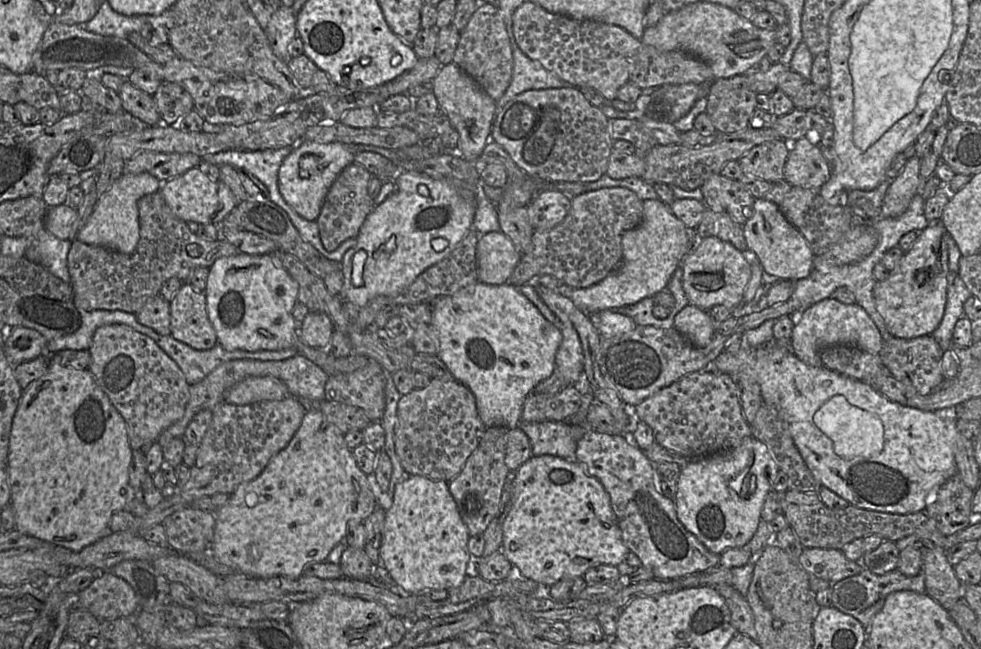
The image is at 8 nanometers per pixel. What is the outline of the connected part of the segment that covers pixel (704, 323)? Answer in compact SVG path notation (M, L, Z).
M692 304L677 313L673 327L699 348L708 346L716 333L709 313Z

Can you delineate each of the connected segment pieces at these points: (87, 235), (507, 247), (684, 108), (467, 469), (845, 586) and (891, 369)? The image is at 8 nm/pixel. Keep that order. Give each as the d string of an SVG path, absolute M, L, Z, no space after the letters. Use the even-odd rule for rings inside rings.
M148 172L122 174L112 186L102 194L84 227L78 232L77 240L106 247L124 254L135 251L140 238L138 200L160 190L162 182Z
M504 233L480 234L476 245L478 280L492 285L507 283L520 257L520 251Z
M693 83L657 87L649 96L651 103L647 115L673 124L688 114L698 99L707 98L708 87Z
M487 427L478 446L468 457L461 472L448 482L462 520L470 536L482 534L497 515L505 482L509 480L509 468L505 464L508 428Z
M864 569L857 575L847 577L831 585L831 606L856 618L864 627L866 633L871 627L874 616L883 608L886 597L896 591L913 591L925 593L925 575L920 571L917 575L909 577L895 569L884 575L876 575Z
M924 335L912 339L893 337L883 341L879 356L887 371L896 380L915 388L921 395L928 395L944 379L941 370L943 353L944 351L931 335Z

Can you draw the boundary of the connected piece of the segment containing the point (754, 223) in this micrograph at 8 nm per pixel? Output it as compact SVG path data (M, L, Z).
M755 199L752 216L743 225L743 233L748 250L756 255L763 270L771 277L800 280L813 270L815 255L803 235L787 221L775 203Z

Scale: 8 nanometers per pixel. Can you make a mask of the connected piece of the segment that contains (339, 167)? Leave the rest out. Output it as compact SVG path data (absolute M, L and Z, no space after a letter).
M307 140L298 142L284 159L278 172L278 189L287 204L306 220L317 220L326 194L340 172L354 163L357 154L353 144L341 142L317 143Z

